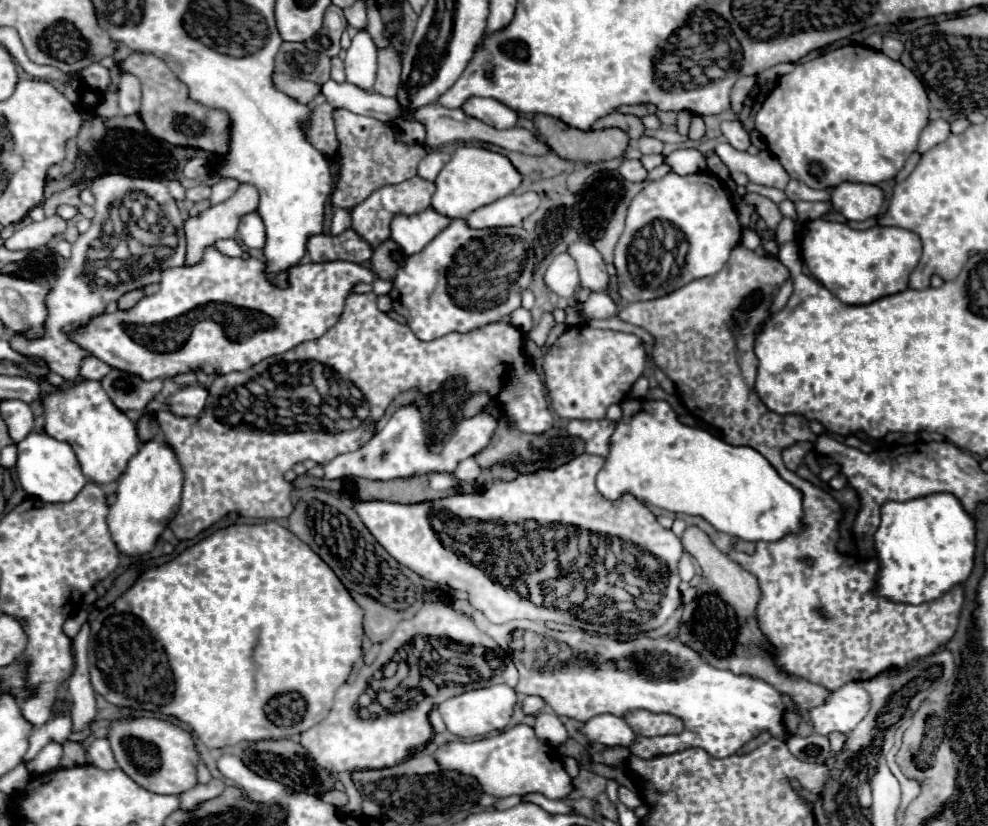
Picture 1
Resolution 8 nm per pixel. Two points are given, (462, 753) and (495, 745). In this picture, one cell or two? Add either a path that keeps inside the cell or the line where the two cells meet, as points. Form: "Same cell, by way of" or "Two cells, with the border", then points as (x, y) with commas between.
Same cell, by way of (478, 748)

